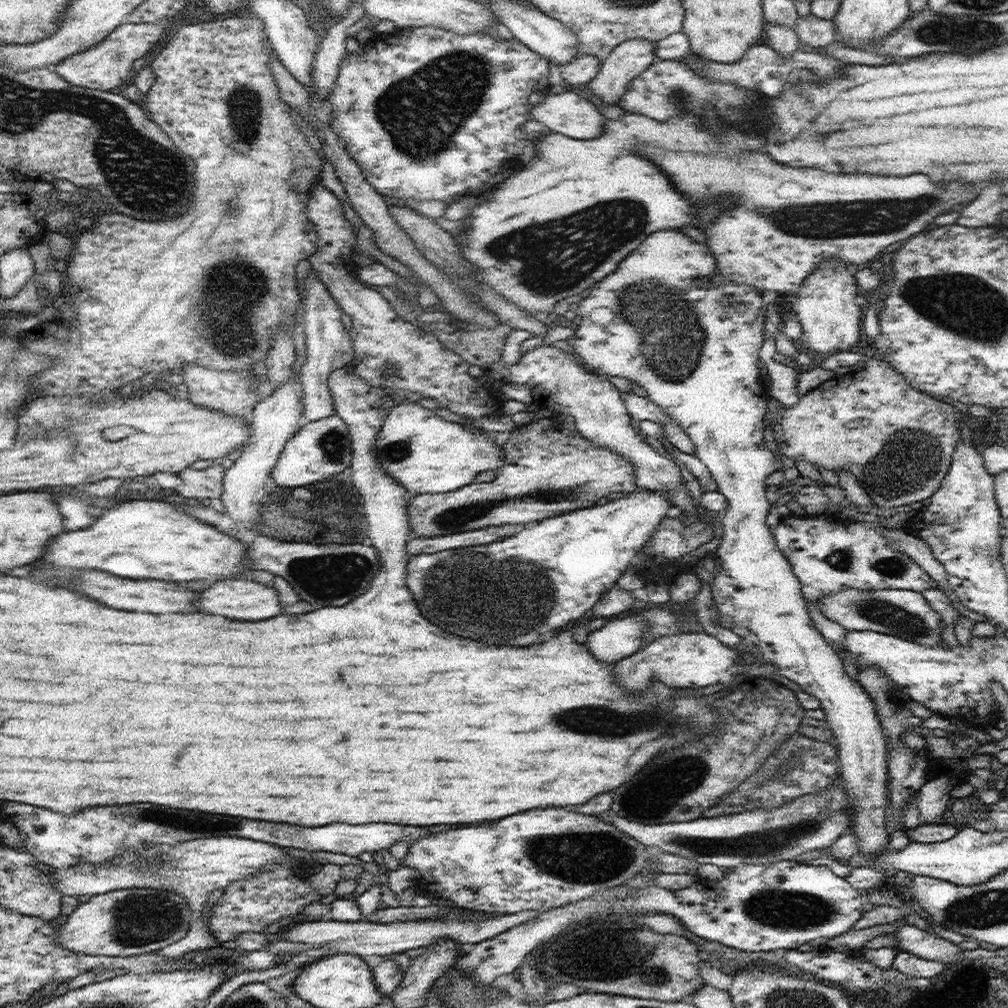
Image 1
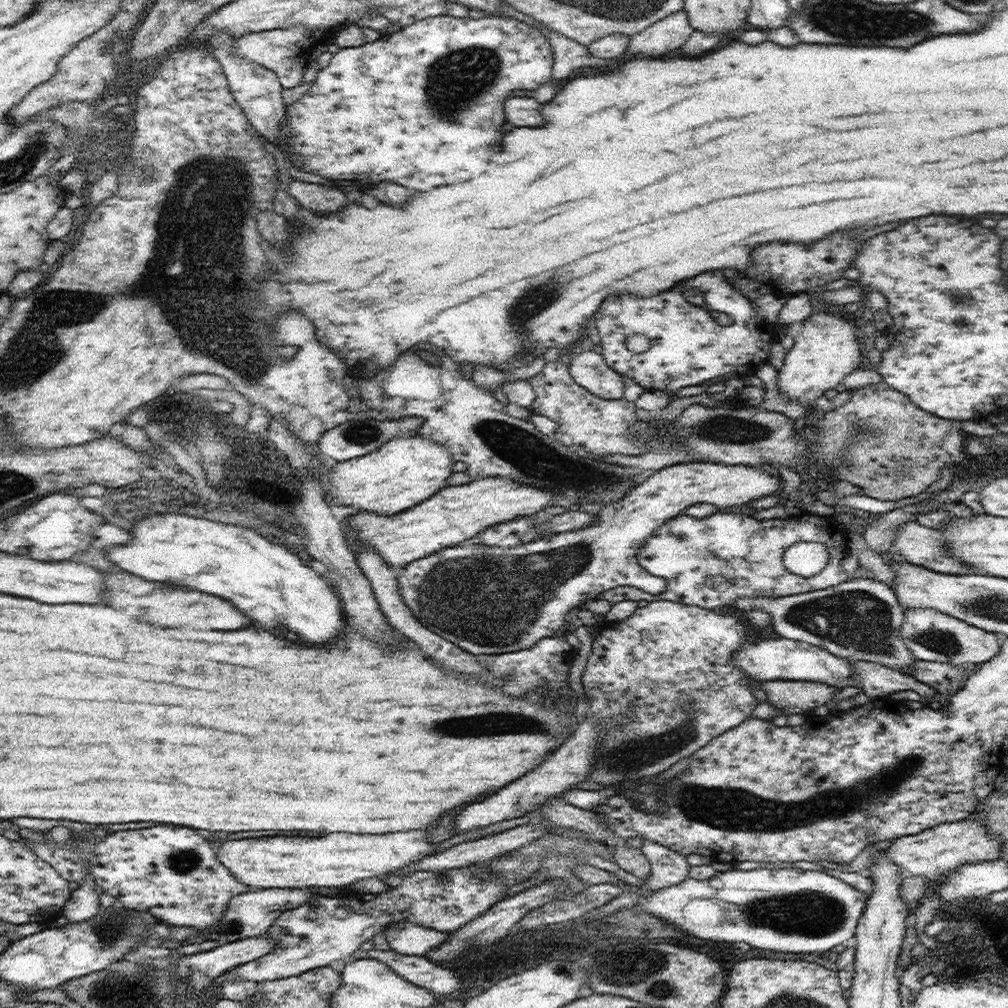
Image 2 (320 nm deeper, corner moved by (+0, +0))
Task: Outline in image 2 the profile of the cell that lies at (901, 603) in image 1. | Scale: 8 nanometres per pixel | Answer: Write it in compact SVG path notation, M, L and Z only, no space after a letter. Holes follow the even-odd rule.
M904 609L900 636L917 660L954 666L981 666L999 654L1002 643L1002 638L995 633L986 632L982 628L976 628L932 609Z

